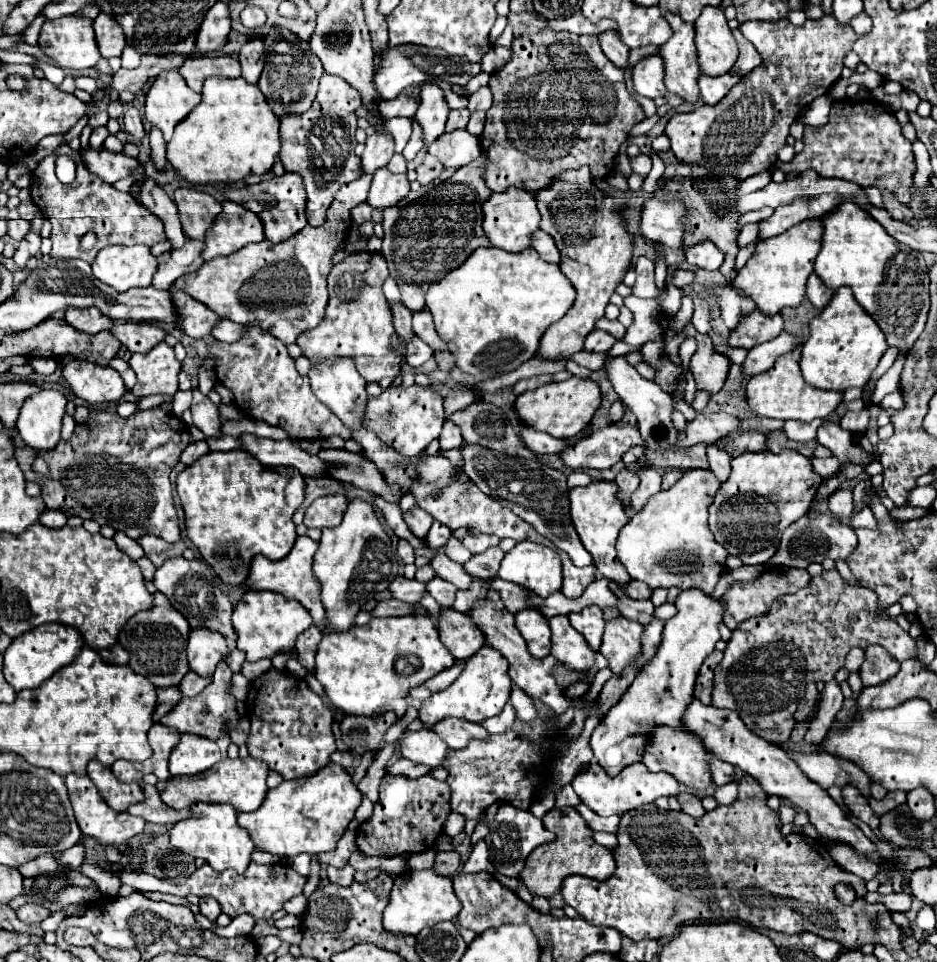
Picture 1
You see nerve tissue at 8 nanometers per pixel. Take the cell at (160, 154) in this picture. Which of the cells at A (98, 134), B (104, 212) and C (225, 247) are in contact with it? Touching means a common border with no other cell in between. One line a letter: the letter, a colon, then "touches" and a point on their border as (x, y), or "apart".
A: apart
B: apart
C: apart

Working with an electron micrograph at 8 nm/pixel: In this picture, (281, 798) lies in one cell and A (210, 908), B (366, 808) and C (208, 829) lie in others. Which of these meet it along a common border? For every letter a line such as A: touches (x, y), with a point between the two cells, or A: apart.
A: apart
B: touches (358, 806)
C: touches (246, 830)

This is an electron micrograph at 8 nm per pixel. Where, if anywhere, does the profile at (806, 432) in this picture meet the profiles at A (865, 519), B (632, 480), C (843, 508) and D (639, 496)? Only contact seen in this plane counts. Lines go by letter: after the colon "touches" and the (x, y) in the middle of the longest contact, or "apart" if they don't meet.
A: apart
B: apart
C: apart
D: apart

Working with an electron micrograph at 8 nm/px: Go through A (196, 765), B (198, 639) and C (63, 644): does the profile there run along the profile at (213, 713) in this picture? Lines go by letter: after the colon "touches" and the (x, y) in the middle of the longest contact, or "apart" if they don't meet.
A: touches (199, 736)
B: touches (216, 667)
C: apart

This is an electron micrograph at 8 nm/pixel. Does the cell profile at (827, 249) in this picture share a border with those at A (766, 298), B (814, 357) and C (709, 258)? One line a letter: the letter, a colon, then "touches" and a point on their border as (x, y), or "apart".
A: touches (820, 243)
B: touches (857, 302)
C: apart

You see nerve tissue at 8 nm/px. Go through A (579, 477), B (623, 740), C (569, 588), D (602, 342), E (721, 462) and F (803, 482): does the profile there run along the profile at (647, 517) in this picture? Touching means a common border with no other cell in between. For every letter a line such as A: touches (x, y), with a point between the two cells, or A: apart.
A: apart
B: touches (697, 588)
C: apart
D: apart
E: touches (714, 475)
F: touches (708, 521)

